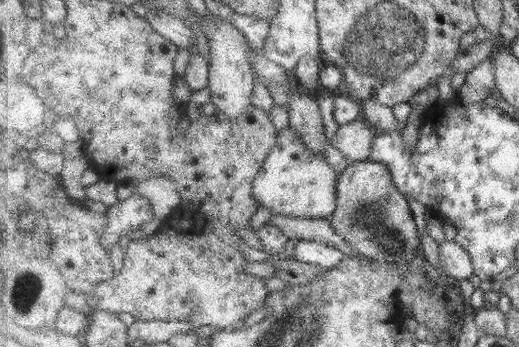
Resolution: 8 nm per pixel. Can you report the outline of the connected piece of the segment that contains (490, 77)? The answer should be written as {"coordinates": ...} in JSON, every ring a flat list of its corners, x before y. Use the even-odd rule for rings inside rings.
{"coordinates":[[488,57,467,74,466,83,460,90,459,99,465,106,471,106,492,96,496,90,494,62,492,57]]}

